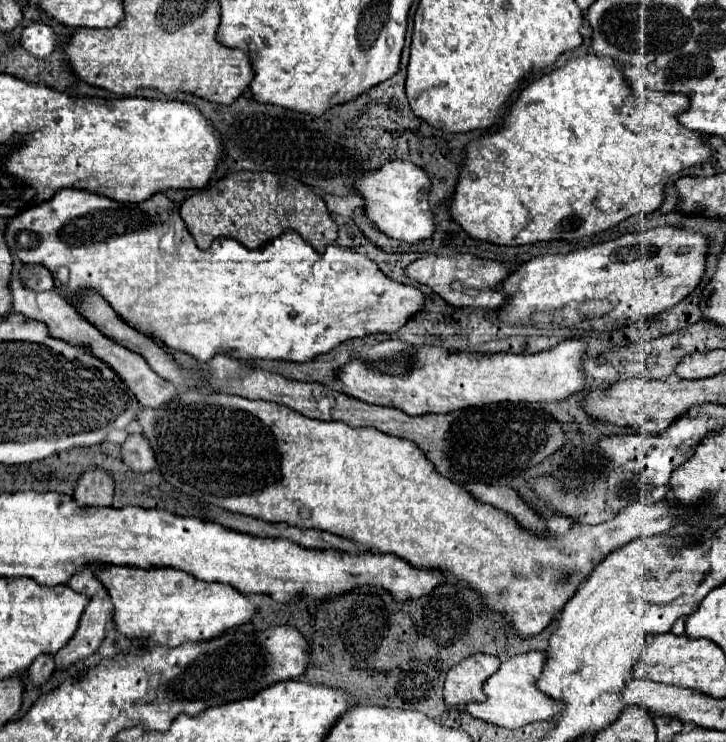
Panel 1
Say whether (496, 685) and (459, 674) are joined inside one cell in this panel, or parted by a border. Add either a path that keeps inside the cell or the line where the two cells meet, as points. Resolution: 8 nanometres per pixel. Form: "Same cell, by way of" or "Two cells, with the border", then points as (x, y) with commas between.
Two cells, with the border (455, 707), (464, 703), (485, 701), (485, 695), (482, 687), (484, 686), (484, 683), (498, 670), (498, 667), (501, 663), (501, 659)

